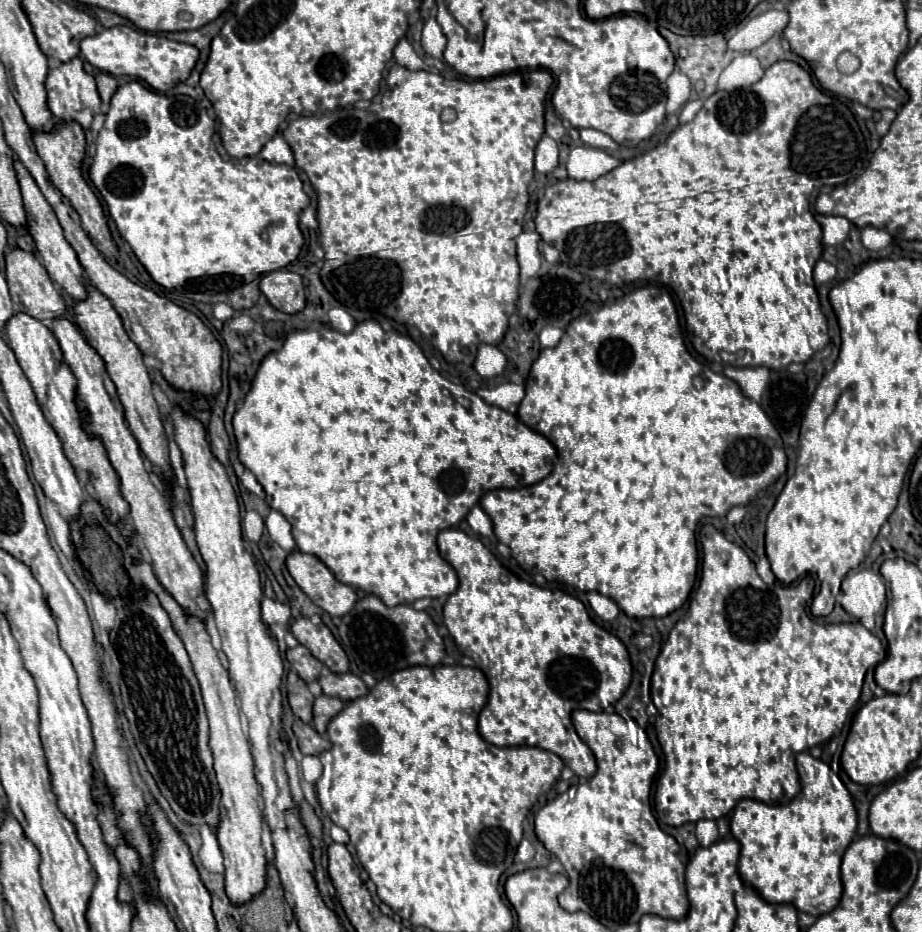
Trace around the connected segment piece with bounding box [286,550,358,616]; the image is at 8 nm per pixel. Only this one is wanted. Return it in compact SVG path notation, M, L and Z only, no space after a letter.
M294 550L286 566L302 592L330 616L344 616L356 604L358 596L354 588L340 584L316 556Z

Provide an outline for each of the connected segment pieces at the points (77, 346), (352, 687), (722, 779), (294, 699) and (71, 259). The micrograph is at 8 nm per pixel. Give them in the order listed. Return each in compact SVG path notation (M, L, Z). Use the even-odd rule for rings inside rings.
M66 318L54 320L54 334L64 352L66 364L72 368L72 374L76 376L78 404L80 404L80 408L84 408L88 412L86 428L92 434L100 436L100 440L104 442L104 446L108 450L110 464L114 466L116 474L120 476L120 492L130 504L132 526L138 532L140 546L146 548L146 558L152 562L156 578L160 580L164 590L182 606L182 610L188 616L196 616L198 620L206 622L206 614L196 604L196 596L204 590L204 574L182 540L182 534L174 522L168 498L158 492L158 488L150 480L150 474L144 468L140 446L124 422L124 408L118 400L116 386L112 384L102 358L90 348L90 344L84 340L84 336L78 332L78 328L74 324L70 324Z
M324 672L318 678L318 684L322 686L322 692L334 698L340 698L344 702L356 700L360 696L368 694L366 684L354 676L352 672L344 672L344 674L334 674L334 672Z
M712 524L702 526L700 542L702 542L702 550L704 550L700 586L696 590L696 596L690 602L686 618L680 620L672 628L660 656L656 658L656 666L654 666L652 674L652 688L650 688L652 703L658 710L654 727L658 742L666 754L666 768L664 768L664 774L658 778L656 792L654 792L654 810L656 810L656 818L670 826L698 822L700 818L716 820L720 816L726 816L736 806L736 802L742 798L760 800L764 804L786 804L786 802L794 800L796 794L800 792L800 782L798 782L798 774L796 774L796 754L810 750L812 746L828 742L834 734L838 734L842 730L846 720L850 720L850 716L856 710L860 690L862 690L862 680L868 670L864 664L876 666L880 660L886 658L886 650L882 648L880 640L870 630L866 630L861 623L839 623L824 626L822 623L810 620L810 616L806 614L806 604L808 604L810 596L814 594L814 578L812 576L804 576L800 582L790 584L790 586L786 586L786 584L768 586L756 574L754 562L748 558L748 554L734 542L726 540L724 534L720 530L716 530Z
M292 670L288 674L286 688L288 688L288 702L292 706L294 716L298 716L302 722L304 720L310 722L312 720L312 702L314 702L314 696L310 694L306 682Z
M18 160L14 162L14 168L16 168L16 174L18 174L18 182L20 182L22 198L24 198L24 208L26 208L26 214L28 214L28 232L32 234L32 238L36 242L36 248L38 248L42 264L46 266L50 278L54 282L58 282L72 296L72 300L76 300L76 302L86 300L88 290L84 286L84 270L82 270L82 266L78 262L78 256L76 256L74 248L64 238L64 230L62 230L56 214L52 212L52 206L44 200L40 188L36 188L36 182L32 180L32 176L28 176L26 168Z

